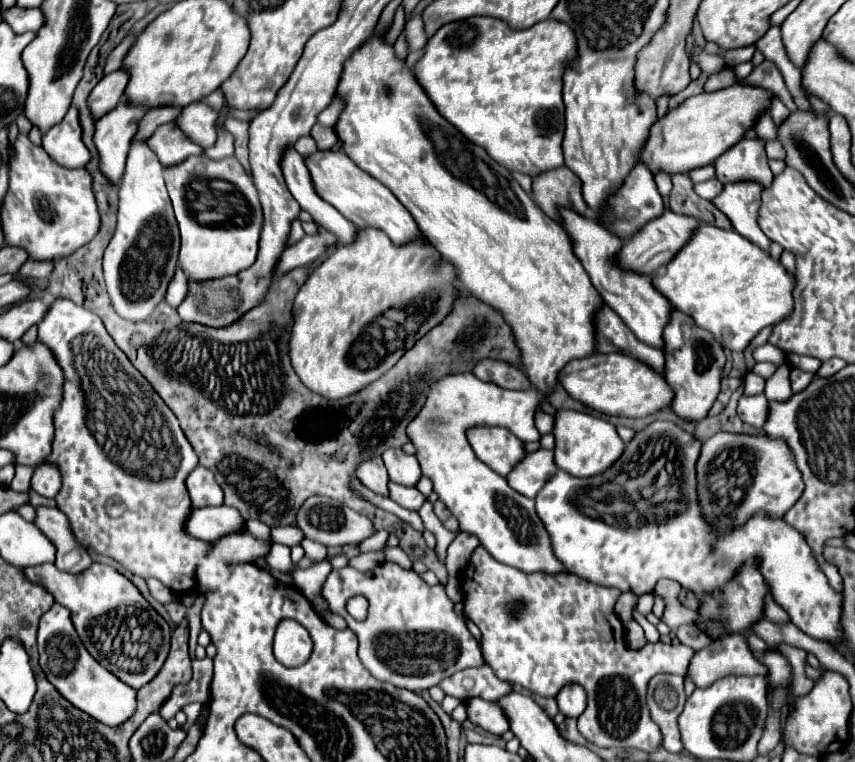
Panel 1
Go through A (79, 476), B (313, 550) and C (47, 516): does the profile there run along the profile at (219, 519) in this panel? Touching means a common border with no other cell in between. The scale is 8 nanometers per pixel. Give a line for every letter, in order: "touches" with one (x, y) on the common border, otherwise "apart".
A: touches (189, 534)
B: apart
C: apart

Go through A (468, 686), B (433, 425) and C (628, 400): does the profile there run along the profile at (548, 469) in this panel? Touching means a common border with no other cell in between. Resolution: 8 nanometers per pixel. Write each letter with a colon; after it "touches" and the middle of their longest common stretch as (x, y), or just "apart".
A: apart
B: touches (516, 490)
C: apart

